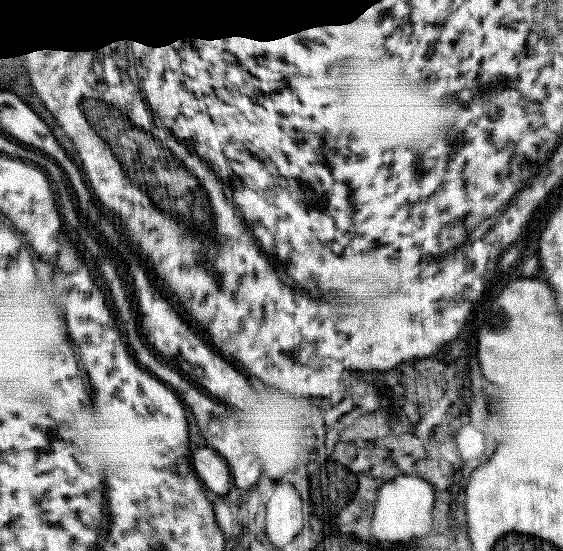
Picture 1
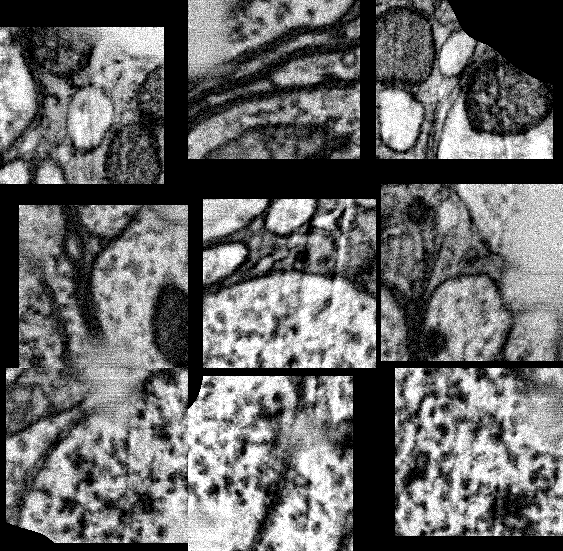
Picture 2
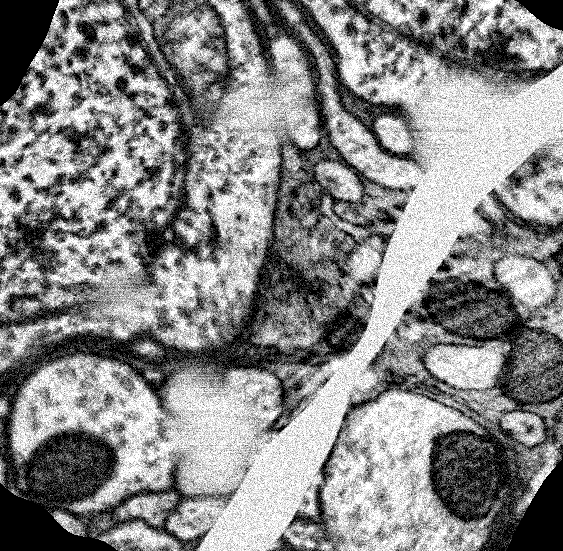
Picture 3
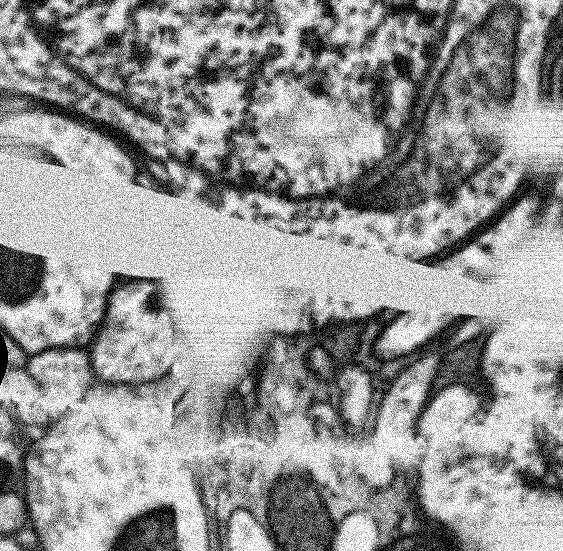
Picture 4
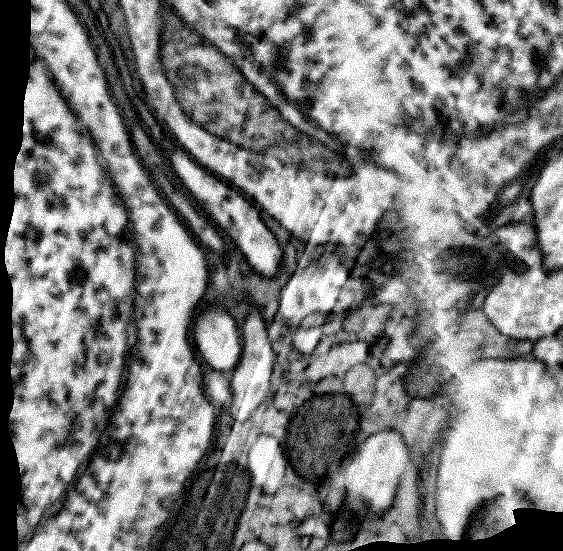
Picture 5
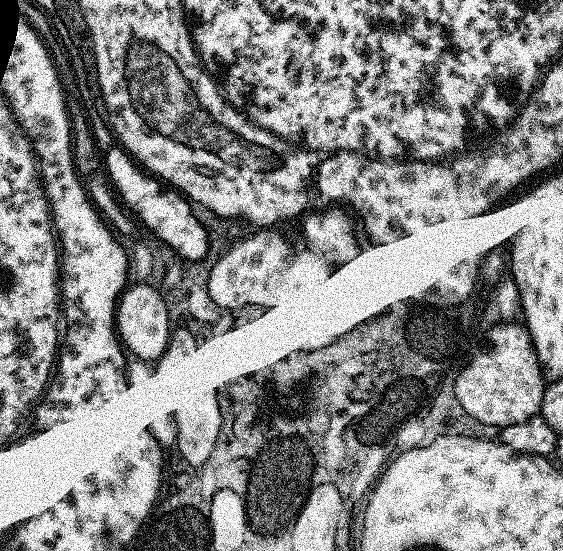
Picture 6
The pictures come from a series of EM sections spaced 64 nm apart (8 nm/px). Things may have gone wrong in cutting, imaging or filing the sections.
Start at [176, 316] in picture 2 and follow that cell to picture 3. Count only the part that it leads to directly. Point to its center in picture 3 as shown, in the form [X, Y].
[79, 438]

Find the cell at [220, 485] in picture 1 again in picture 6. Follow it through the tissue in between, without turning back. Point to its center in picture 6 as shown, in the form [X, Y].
[143, 320]

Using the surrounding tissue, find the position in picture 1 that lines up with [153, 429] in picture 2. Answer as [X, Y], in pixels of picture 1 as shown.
[249, 155]

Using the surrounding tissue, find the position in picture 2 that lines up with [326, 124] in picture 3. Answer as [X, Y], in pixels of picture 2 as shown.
[210, 238]

